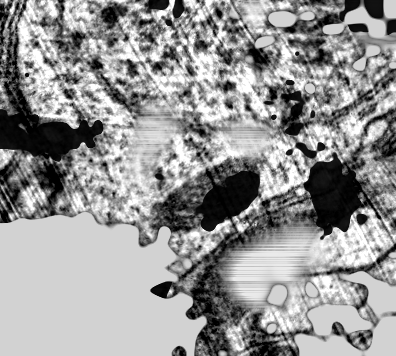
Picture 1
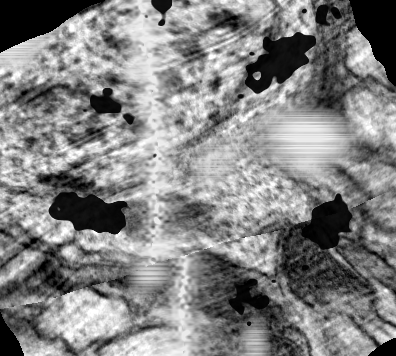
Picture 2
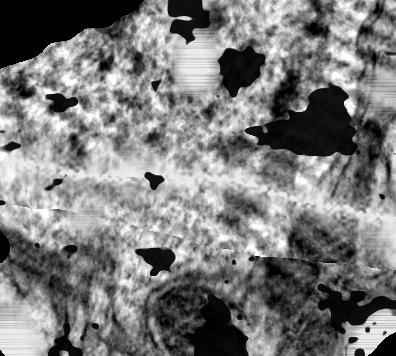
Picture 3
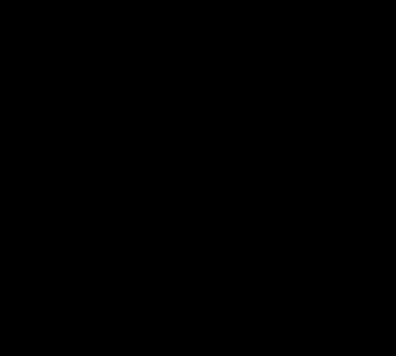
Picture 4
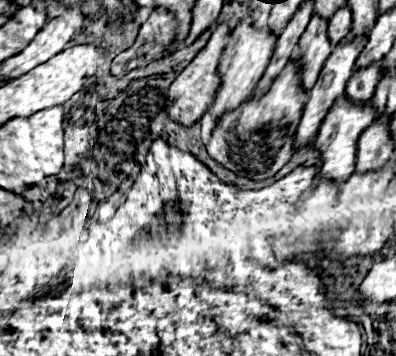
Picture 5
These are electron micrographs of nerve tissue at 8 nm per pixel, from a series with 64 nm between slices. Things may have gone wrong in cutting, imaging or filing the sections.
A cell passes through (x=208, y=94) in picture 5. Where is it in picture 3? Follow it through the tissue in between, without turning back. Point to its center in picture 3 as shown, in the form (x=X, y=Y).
(x=259, y=348)

